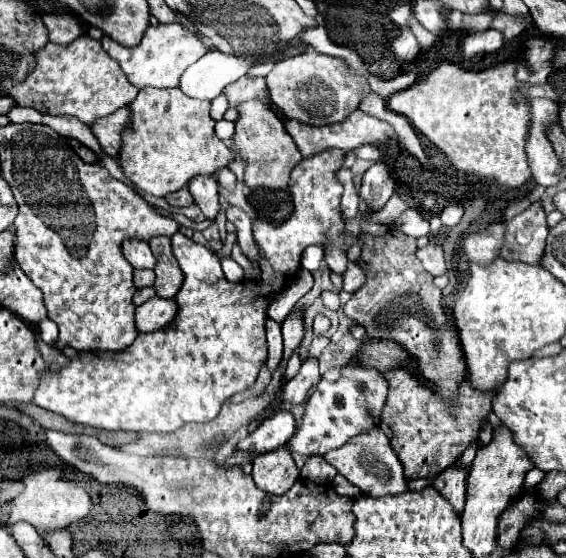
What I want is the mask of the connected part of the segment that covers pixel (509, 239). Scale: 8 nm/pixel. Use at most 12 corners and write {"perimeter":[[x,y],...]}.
{"perimeter":[[533,202],[507,222],[501,258],[539,264],[545,210]]}

